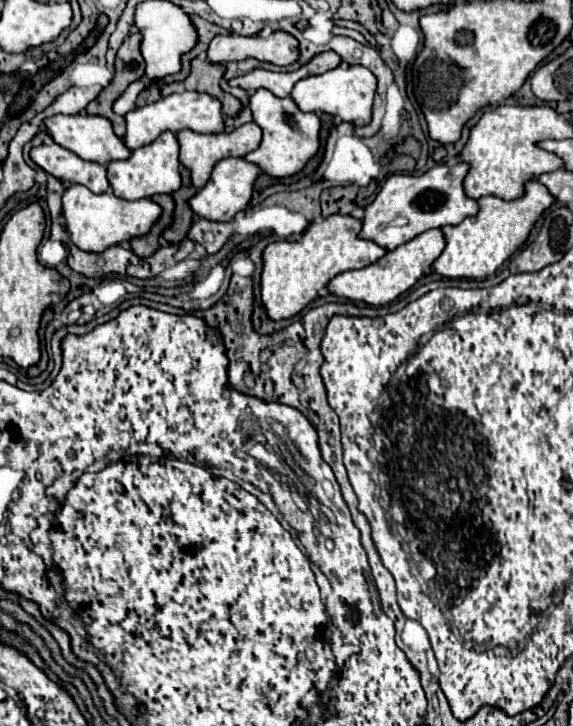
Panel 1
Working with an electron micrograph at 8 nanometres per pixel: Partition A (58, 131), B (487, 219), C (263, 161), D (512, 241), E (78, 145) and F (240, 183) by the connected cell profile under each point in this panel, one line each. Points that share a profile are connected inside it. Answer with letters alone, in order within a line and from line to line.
A E
B D
C
F

